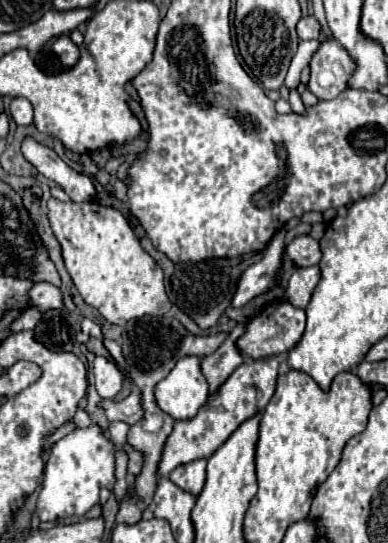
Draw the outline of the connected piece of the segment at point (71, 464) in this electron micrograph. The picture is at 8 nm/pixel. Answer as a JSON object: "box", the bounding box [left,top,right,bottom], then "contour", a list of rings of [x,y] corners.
{"box":[36,424,114,522],"contour":[[[92,424],[78,428],[62,438],[50,452],[44,470],[44,482],[36,498],[36,512],[42,522],[54,522],[66,516],[84,516],[92,506],[98,504],[100,488],[114,486],[114,446],[104,438],[102,430]]]}

